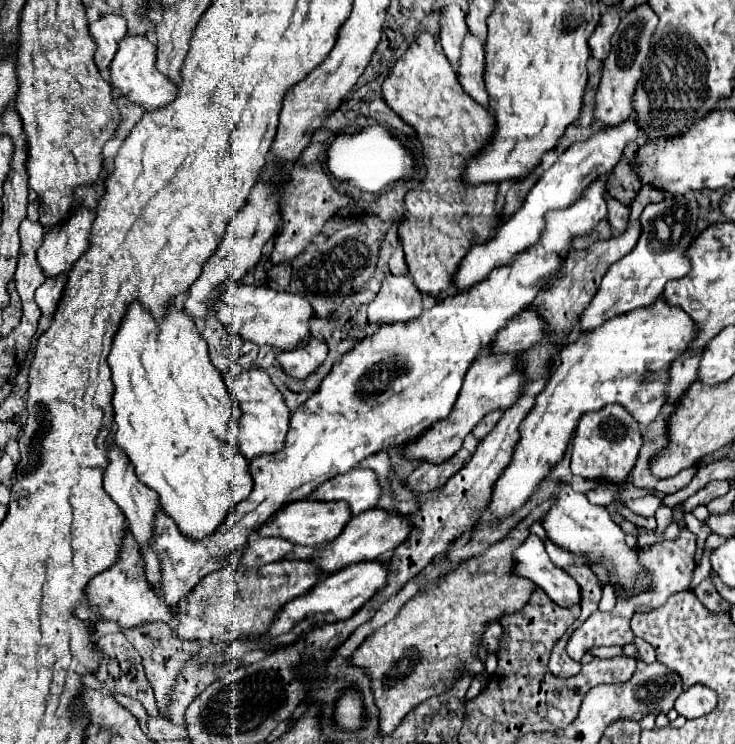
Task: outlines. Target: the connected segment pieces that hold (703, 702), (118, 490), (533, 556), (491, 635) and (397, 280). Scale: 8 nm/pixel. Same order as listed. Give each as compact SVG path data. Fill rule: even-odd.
M695 684L689 690L681 692L681 696L675 700L675 710L683 718L699 718L703 714L709 714L717 704L717 694L705 686L705 684Z
M109 442L107 446L107 456L109 456L109 464L107 464L107 470L105 470L105 476L103 476L103 488L105 492L113 498L113 502L121 508L121 512L125 512L125 518L129 522L129 530L133 532L135 540L141 544L143 548L143 556L145 556L145 572L147 572L147 578L151 584L157 584L161 574L159 574L159 560L155 556L153 550L149 550L149 538L151 538L151 532L153 532L153 520L155 520L155 512L159 508L159 496L157 492L153 492L151 488L147 488L145 484L141 484L135 476L135 470L133 470L133 464L131 460L127 458L127 454L115 444L115 442Z
M529 534L525 542L513 552L513 562L517 562L513 564L513 574L531 580L555 604L563 608L579 604L581 594L577 582L549 560L545 544L539 536Z
M491 622L491 624L487 624L487 628L485 628L485 634L483 634L481 644L483 644L489 652L497 652L497 650L499 650L499 642L501 642L501 634L503 634L501 624L499 624L499 622Z
M387 274L381 284L381 290L367 308L369 322L377 324L391 324L399 320L407 322L413 316L419 316L421 312L421 292L405 274Z

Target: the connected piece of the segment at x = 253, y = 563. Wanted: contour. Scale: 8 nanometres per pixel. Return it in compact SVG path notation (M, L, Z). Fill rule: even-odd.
M253 536L241 550L233 554L233 562L241 566L225 564L219 572L205 576L191 590L191 600L187 598L187 604L185 600L179 604L179 624L175 628L175 636L181 636L183 640L217 644L263 634L275 620L277 612L289 600L295 600L311 590L313 584L317 584L317 580L321 578L317 566L309 560L283 560L291 552L291 548L293 544L281 538Z

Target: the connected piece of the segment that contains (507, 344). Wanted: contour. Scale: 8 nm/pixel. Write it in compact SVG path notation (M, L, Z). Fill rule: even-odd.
M533 310L521 312L521 316L513 316L509 326L497 332L497 340L493 340L491 352L523 352L537 344L545 336L545 322Z

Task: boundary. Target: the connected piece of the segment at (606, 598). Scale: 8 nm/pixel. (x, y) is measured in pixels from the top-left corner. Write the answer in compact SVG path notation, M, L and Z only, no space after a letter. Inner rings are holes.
M606 586L604 592L602 593L598 609L603 612L611 611L615 607L616 603L617 598L613 588L611 588L611 586Z

